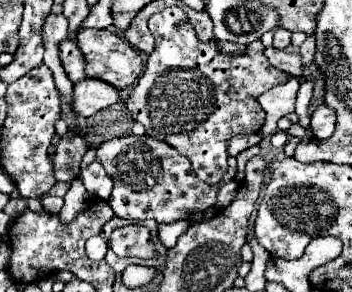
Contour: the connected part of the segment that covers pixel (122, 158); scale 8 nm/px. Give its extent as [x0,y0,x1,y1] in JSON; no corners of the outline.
[96,136,236,224]

